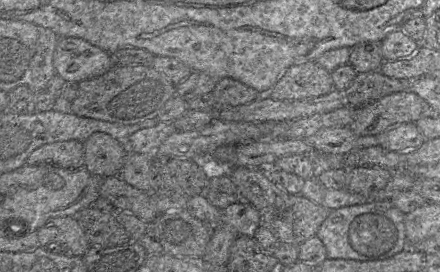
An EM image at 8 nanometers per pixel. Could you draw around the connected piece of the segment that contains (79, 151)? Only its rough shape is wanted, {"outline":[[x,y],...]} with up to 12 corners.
{"outline":[[84,142],[40,146],[26,163],[83,168]]}

